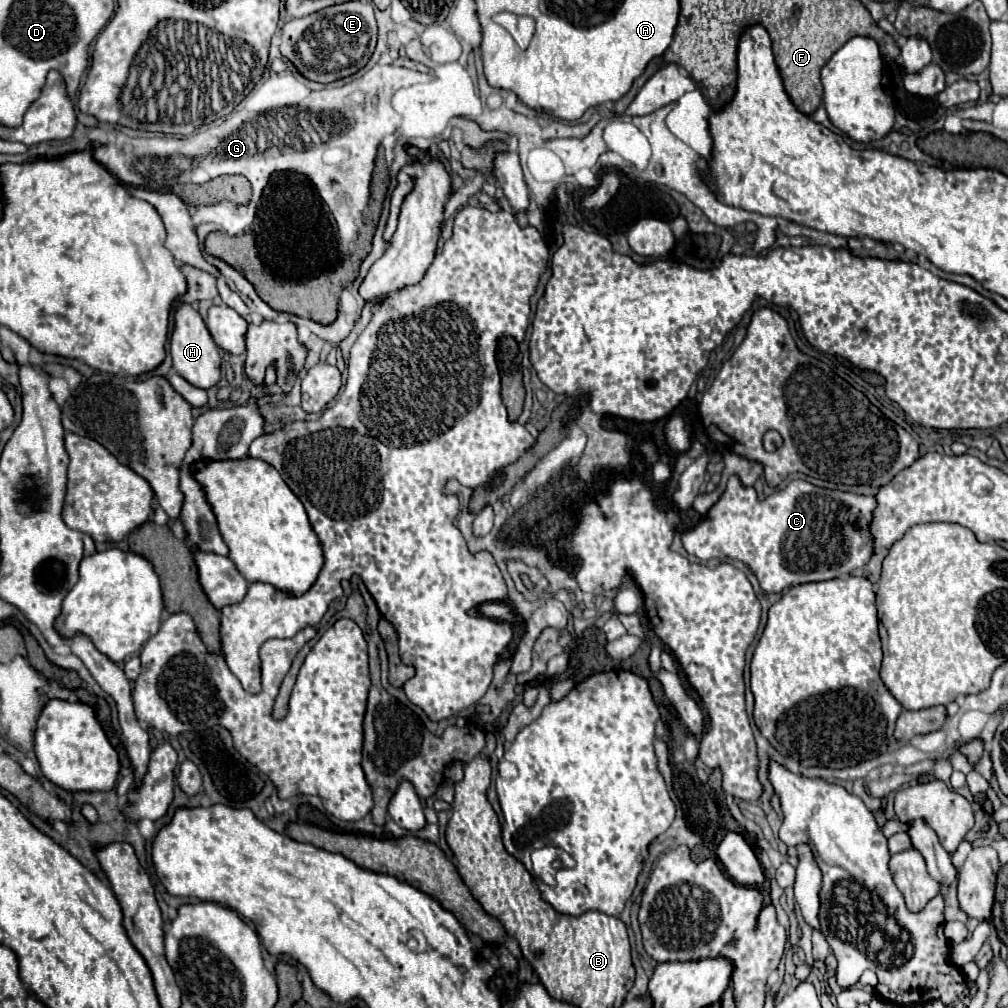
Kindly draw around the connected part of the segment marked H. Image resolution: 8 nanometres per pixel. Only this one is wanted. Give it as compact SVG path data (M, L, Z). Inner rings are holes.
M178 304L174 312L174 332L170 338L170 354L174 370L198 388L210 388L220 380L220 352L214 344L200 312L190 304Z

